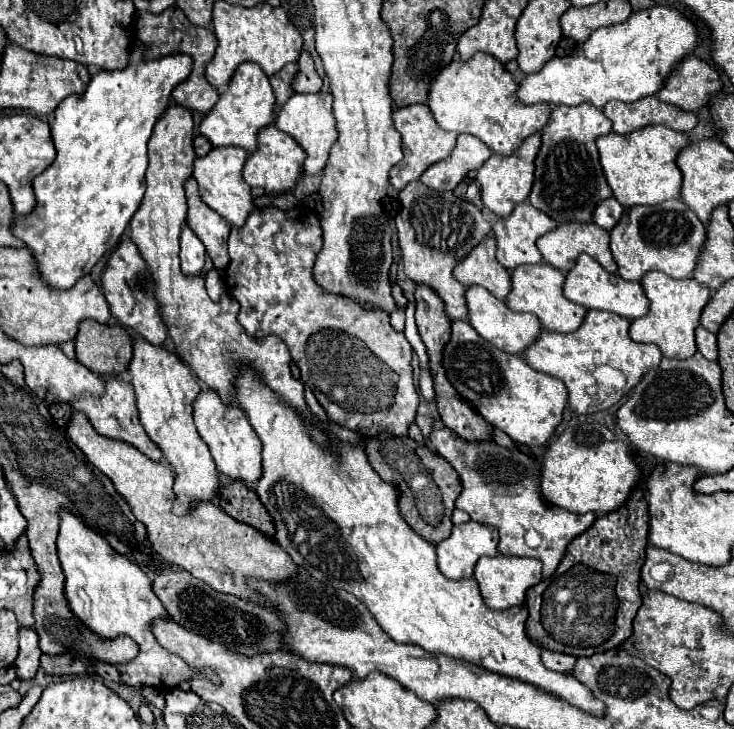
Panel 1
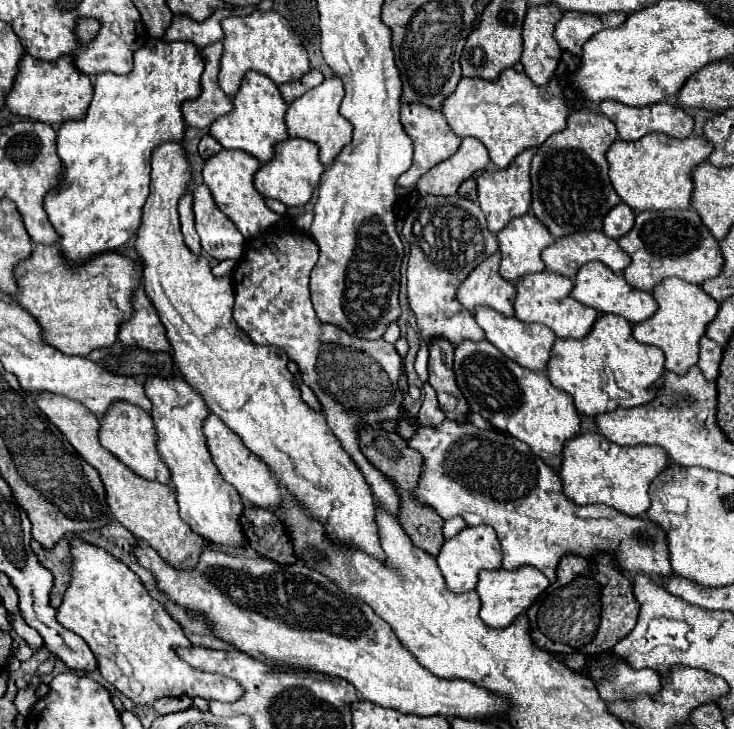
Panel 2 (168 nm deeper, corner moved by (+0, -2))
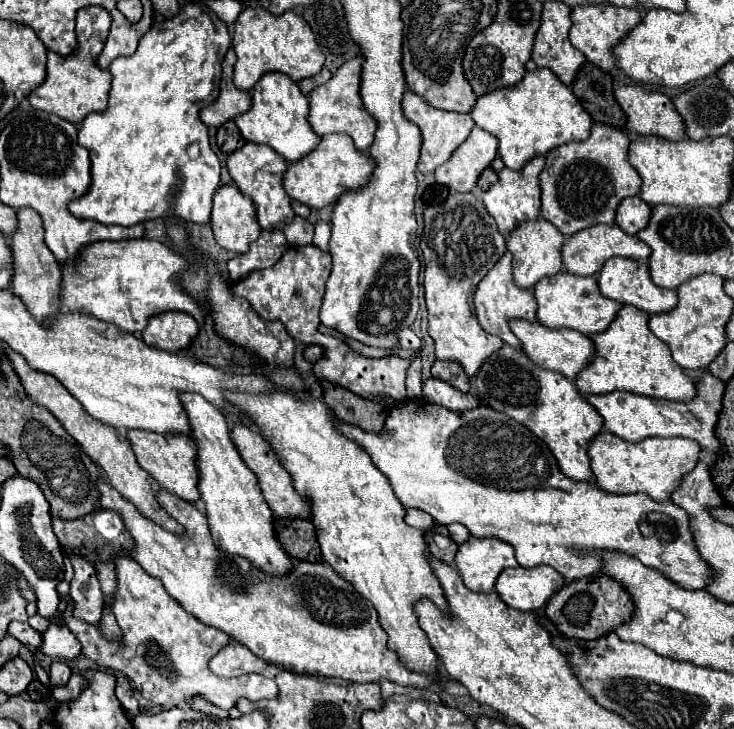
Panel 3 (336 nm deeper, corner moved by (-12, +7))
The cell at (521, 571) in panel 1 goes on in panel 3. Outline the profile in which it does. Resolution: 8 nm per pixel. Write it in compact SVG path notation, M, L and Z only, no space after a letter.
M550 566L506 568L496 580L498 596L516 610L540 610L566 580Z

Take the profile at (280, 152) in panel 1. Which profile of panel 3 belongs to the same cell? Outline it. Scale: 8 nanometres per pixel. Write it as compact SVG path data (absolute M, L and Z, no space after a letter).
M328 134L322 138L316 150L294 164L288 164L288 170L284 174L284 190L290 198L302 202L308 208L324 208L336 204L344 192L366 186L372 172L374 160L370 154L356 150L348 134Z

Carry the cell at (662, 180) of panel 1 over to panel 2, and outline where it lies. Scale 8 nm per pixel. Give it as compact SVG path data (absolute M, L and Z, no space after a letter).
M648 133L638 141L616 139L606 151L610 165L610 181L618 197L634 211L664 211L664 209L688 209L692 197L692 177L690 171L700 161L708 159L712 145L704 137L672 139L670 135Z

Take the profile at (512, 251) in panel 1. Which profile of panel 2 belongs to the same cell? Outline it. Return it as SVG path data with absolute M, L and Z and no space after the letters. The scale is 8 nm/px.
M532 213L512 219L496 237L502 253L500 275L504 279L516 281L528 273L544 271L540 251L548 247L554 237Z

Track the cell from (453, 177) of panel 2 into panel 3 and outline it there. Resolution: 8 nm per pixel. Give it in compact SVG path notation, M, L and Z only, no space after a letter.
M474 126L470 136L466 138L466 142L460 148L456 148L452 158L436 168L436 172L434 172L436 182L442 184L442 186L448 186L452 192L472 192L476 182L478 182L478 176L482 174L482 170L496 158L496 154L498 154L496 150L498 150L498 140L492 134L484 132L482 128Z

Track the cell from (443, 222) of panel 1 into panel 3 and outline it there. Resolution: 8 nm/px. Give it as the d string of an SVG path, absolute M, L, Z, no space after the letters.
M450 194L440 206L430 206L424 212L424 234L420 248L424 252L424 296L428 308L428 334L436 342L436 358L456 362L474 378L480 366L504 342L498 336L486 334L476 318L474 298L476 286L496 260L506 252L506 242L498 234L494 218L484 210L484 204L472 194Z

